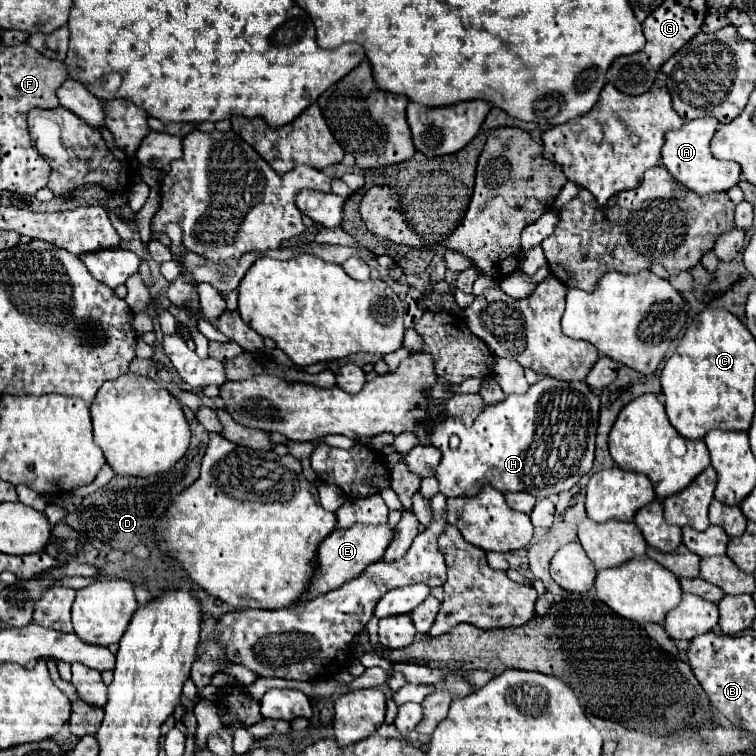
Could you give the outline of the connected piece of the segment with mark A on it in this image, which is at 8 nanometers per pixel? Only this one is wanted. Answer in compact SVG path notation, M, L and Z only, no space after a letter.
M701 117L687 121L681 129L665 133L665 145L661 149L661 161L669 169L669 173L681 181L681 185L693 189L695 193L713 193L713 191L729 191L739 183L741 167L735 161L721 161L711 155L709 141L717 131L719 121L715 117Z

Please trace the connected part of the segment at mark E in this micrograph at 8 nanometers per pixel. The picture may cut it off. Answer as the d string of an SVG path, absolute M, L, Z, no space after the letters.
M387 523L385 525L353 525L349 529L335 529L321 543L319 573L317 573L317 577L313 577L313 589L309 593L305 593L305 597L301 597L301 601L319 597L319 595L335 589L337 585L343 585L345 581L351 581L353 577L361 575L361 571L365 567L369 567L373 561L381 561L381 557L391 541L393 541L393 529Z

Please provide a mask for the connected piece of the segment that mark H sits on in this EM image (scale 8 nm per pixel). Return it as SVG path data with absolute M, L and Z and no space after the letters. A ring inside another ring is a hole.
M543 375L535 385L529 387L527 393L507 395L503 401L487 405L471 427L463 427L461 421L453 419L437 425L437 433L433 433L433 445L443 453L435 473L439 481L439 491L445 497L473 497L485 485L491 485L501 493L525 491L539 499L557 495L561 491L569 491L593 467L597 421L599 421L599 397L591 391L589 385L585 385L585 381L567 383ZM451 435L457 435L461 439L461 445L457 449L449 449Z

